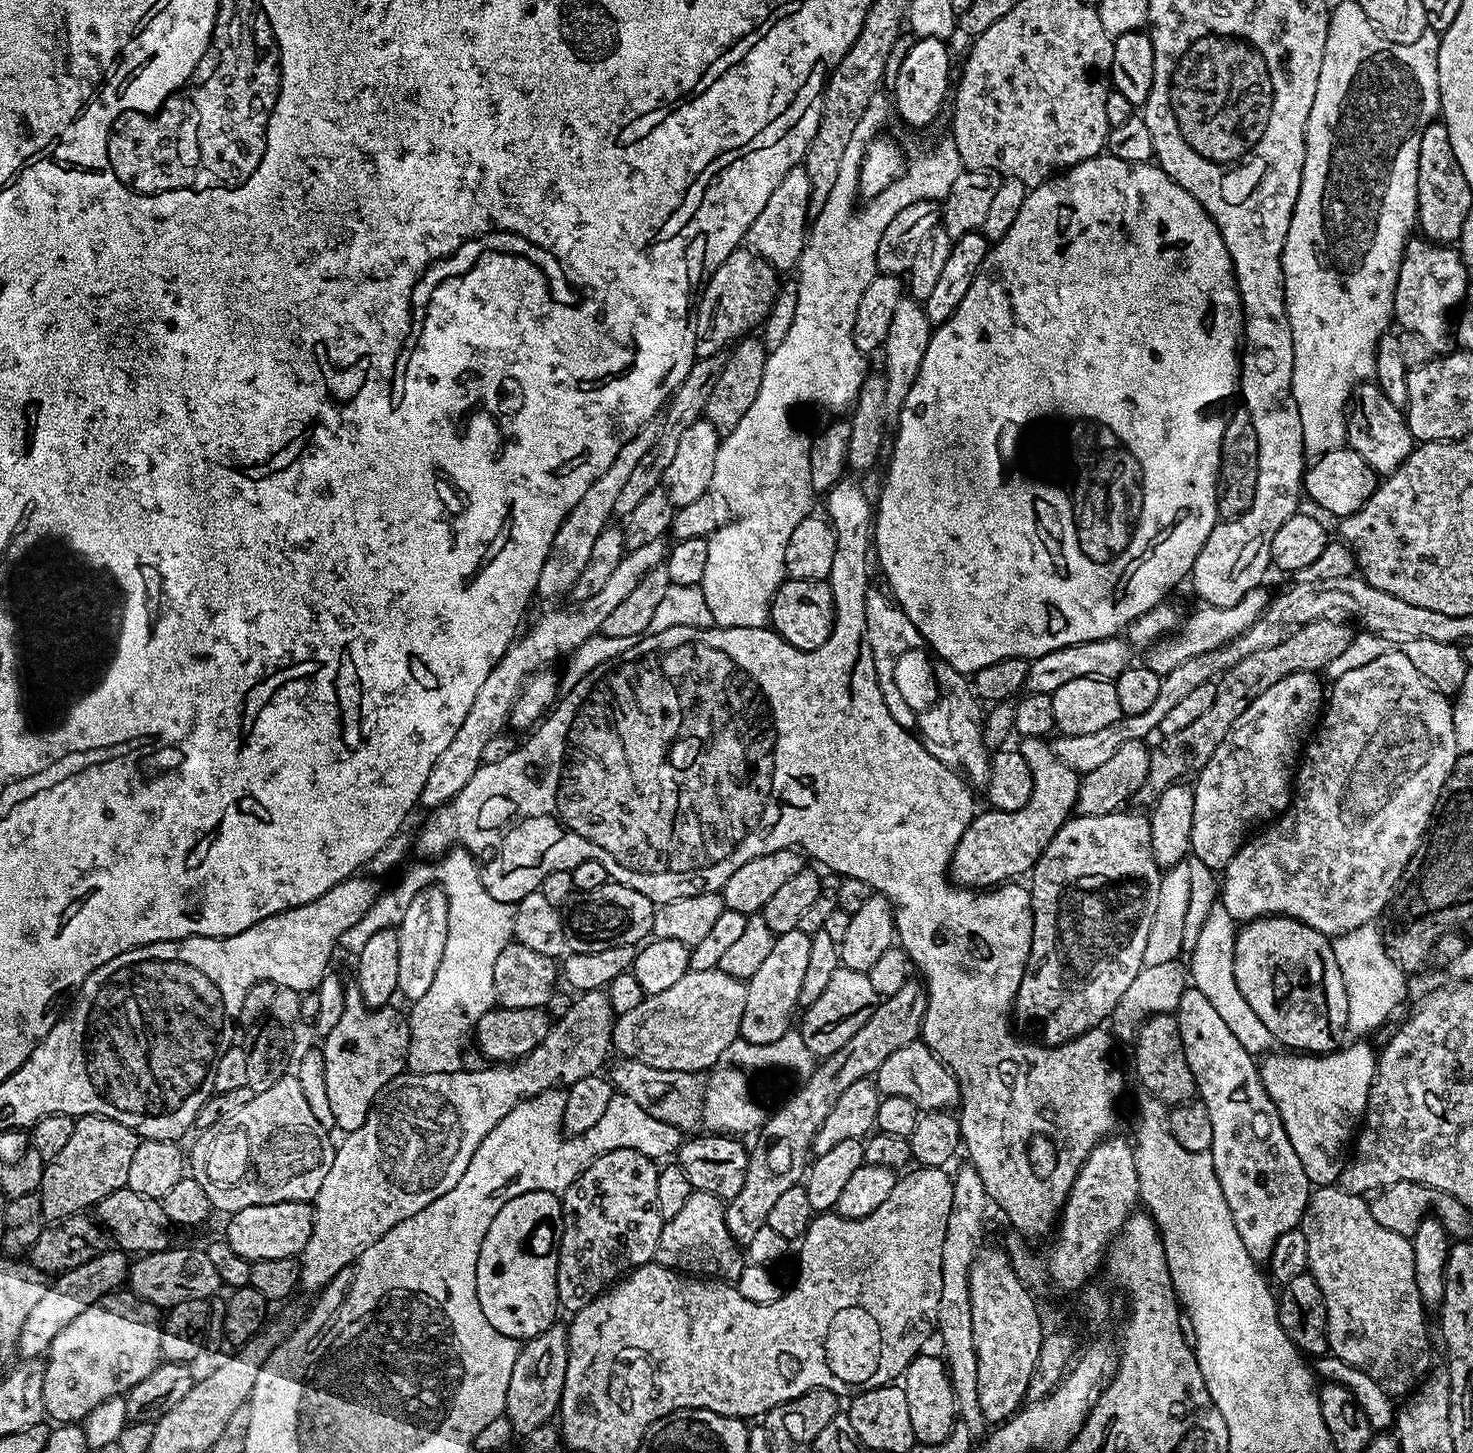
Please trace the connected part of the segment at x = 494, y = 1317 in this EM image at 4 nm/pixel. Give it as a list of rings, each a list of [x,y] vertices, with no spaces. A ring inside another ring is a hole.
[[[527,1192],[506,1202],[506,1206],[494,1214],[494,1222],[490,1222],[490,1230],[486,1230],[486,1238],[478,1254],[476,1289],[482,1314],[486,1314],[486,1322],[490,1322],[498,1334],[506,1334],[517,1342],[532,1340],[552,1327],[557,1319],[556,1271],[563,1229],[564,1205],[555,1192]]]

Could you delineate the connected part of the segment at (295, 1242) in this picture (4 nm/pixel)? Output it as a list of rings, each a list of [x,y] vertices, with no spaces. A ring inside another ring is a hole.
[[[279,1200],[274,1205],[247,1206],[227,1217],[228,1245],[247,1260],[299,1257],[314,1230],[314,1208],[302,1200]]]

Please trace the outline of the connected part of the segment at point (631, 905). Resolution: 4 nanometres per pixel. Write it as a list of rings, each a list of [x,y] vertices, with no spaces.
[[[609,882],[598,886],[598,890],[573,890],[560,913],[568,952],[594,954],[598,950],[610,950],[610,946],[639,945],[649,939],[656,909],[650,898],[625,884]]]

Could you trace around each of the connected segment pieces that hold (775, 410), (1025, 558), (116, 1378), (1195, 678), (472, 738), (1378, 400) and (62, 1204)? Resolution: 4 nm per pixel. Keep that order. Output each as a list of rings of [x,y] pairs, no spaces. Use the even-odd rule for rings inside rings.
[[[873,102],[866,106],[866,114],[862,114],[862,122],[858,122],[858,130],[854,130],[854,138],[846,146],[846,155],[842,158],[842,167],[838,170],[838,178],[830,190],[830,198],[826,198],[826,206],[815,213],[814,223],[808,233],[804,246],[804,253],[800,255],[798,273],[800,277],[795,281],[798,286],[798,310],[794,310],[794,326],[790,326],[790,334],[786,334],[782,346],[778,350],[768,353],[766,370],[762,374],[762,386],[758,389],[758,398],[750,405],[750,410],[742,414],[742,422],[734,426],[734,430],[721,439],[720,449],[714,458],[714,478],[712,488],[716,489],[723,498],[726,498],[729,509],[741,516],[740,524],[744,532],[724,530],[724,540],[716,540],[716,564],[706,564],[706,574],[702,591],[699,587],[672,585],[666,590],[666,598],[654,610],[654,618],[650,618],[649,633],[670,630],[672,620],[692,620],[692,604],[696,604],[696,620],[702,621],[705,626],[717,625],[720,620],[762,620],[765,624],[769,620],[764,616],[764,588],[772,588],[772,572],[780,572],[780,544],[790,542],[791,531],[760,532],[760,519],[772,520],[776,512],[780,512],[780,520],[789,526],[799,525],[799,520],[808,516],[808,450],[807,439],[800,440],[800,428],[796,425],[796,408],[803,404],[817,404],[832,414],[844,414],[855,405],[862,384],[870,374],[865,353],[854,346],[854,322],[858,314],[858,302],[862,302],[862,294],[866,294],[866,286],[878,274],[876,271],[876,255],[878,254],[878,238],[882,238],[886,226],[894,222],[894,214],[906,210],[914,202],[929,199],[932,192],[947,194],[950,186],[958,179],[958,174],[965,171],[962,158],[958,154],[958,146],[954,146],[951,135],[944,137],[933,146],[929,152],[916,156],[907,161],[906,167],[886,190],[867,201],[865,208],[856,212],[856,198],[860,191],[860,167],[864,161],[864,151],[869,142],[876,139],[880,128],[894,112],[893,105],[883,106],[882,112],[879,103]],[[709,604],[716,604],[716,617],[711,618]]]
[[[1101,154],[1092,160],[1084,160],[1080,164],[1072,165],[1063,174],[1053,175],[1043,184],[1037,184],[1029,191],[1026,202],[1022,202],[1022,210],[1018,210],[1018,218],[1014,218],[1014,226],[1010,226],[1004,237],[989,247],[980,272],[974,278],[970,290],[966,290],[966,298],[962,298],[962,306],[958,306],[958,310],[954,310],[950,319],[933,331],[926,346],[926,354],[922,358],[922,366],[918,370],[918,378],[914,378],[914,386],[910,386],[910,394],[906,394],[906,402],[898,413],[900,425],[896,428],[896,441],[893,444],[891,441],[890,444],[892,461],[888,464],[888,477],[884,480],[884,489],[880,492],[880,508],[878,504],[878,511],[874,516],[874,548],[877,553],[880,551],[880,568],[888,579],[887,587],[895,603],[906,614],[906,618],[910,618],[910,622],[914,622],[914,626],[920,631],[921,641],[929,649],[936,648],[938,655],[936,652],[935,655],[941,661],[949,663],[955,670],[965,674],[975,674],[978,670],[982,670],[982,666],[1002,662],[1006,658],[1015,656],[1035,658],[1042,654],[1050,654],[1059,648],[1074,646],[1078,642],[1094,642],[1119,636],[1132,621],[1154,610],[1159,604],[1165,603],[1168,595],[1183,580],[1185,583],[1189,579],[1202,546],[1206,546],[1206,538],[1210,538],[1210,530],[1214,530],[1214,526],[1218,523],[1216,493],[1220,471],[1220,447],[1226,419],[1224,403],[1232,395],[1235,397],[1238,392],[1241,340],[1242,305],[1226,242],[1207,210],[1155,163],[1126,162],[1122,158]]]
[[[124,1294],[106,1296],[99,1304],[82,1310],[47,1350],[44,1410],[60,1424],[84,1421],[94,1406],[111,1396],[124,1396],[162,1363],[162,1320],[157,1308],[139,1298],[120,1295]]]
[[[1293,583],[1294,586],[1289,592],[1284,592],[1280,597],[1273,599],[1269,603],[1268,609],[1261,614],[1258,622],[1250,626],[1237,640],[1232,640],[1228,644],[1222,645],[1218,650],[1210,654],[1202,654],[1198,658],[1190,658],[1174,670],[1170,670],[1164,675],[1158,686],[1158,699],[1142,714],[1133,716],[1121,716],[1118,722],[1110,722],[1110,726],[1105,726],[1103,730],[1096,731],[1095,734],[1074,734],[1073,736],[1057,735],[1051,741],[1052,753],[1062,762],[1081,774],[1090,770],[1098,770],[1098,766],[1103,766],[1120,747],[1126,746],[1126,742],[1131,740],[1149,739],[1151,732],[1155,733],[1160,727],[1162,718],[1166,718],[1168,711],[1175,706],[1185,694],[1190,694],[1197,686],[1202,686],[1215,681],[1217,677],[1233,668],[1246,654],[1254,654],[1254,650],[1264,650],[1270,646],[1278,646],[1289,631],[1302,624],[1308,624],[1321,615],[1320,596],[1317,585]]]
[[[658,539],[646,542],[646,546],[627,549],[622,562],[618,562],[614,574],[610,574],[609,580],[602,585],[602,590],[598,590],[598,594],[593,594],[572,606],[576,608],[556,608],[553,612],[546,613],[525,636],[523,633],[513,643],[508,653],[494,666],[494,670],[490,670],[486,682],[482,682],[478,695],[470,706],[470,714],[466,714],[462,726],[458,726],[458,734],[454,734],[454,742],[450,742],[450,746],[446,746],[446,750],[438,754],[438,762],[434,762],[434,770],[430,770],[426,786],[422,786],[419,803],[421,809],[440,808],[454,799],[462,790],[462,786],[470,782],[470,778],[474,778],[474,774],[480,769],[482,750],[486,750],[486,742],[505,731],[508,712],[525,679],[533,672],[539,672],[545,666],[551,665],[548,663],[558,659],[560,655],[563,657],[575,652],[578,646],[582,646],[582,642],[597,635],[603,629],[606,617],[617,608],[618,602],[622,602],[622,598],[633,592],[634,586],[642,582],[642,578],[650,569],[663,565],[669,549],[669,545],[664,543],[663,539]]]
[[[1361,383],[1350,401],[1347,447],[1362,454],[1374,471],[1387,478],[1406,463],[1417,443],[1408,425],[1405,409],[1394,406],[1394,402],[1382,394],[1379,384]]]
[[[105,1116],[79,1117],[74,1126],[74,1134],[70,1134],[58,1158],[44,1165],[38,1195],[45,1221],[61,1222],[83,1213],[99,1204],[111,1192],[125,1187],[130,1180],[130,1162],[134,1162],[137,1147],[136,1133],[122,1126],[122,1122],[114,1122]]]

